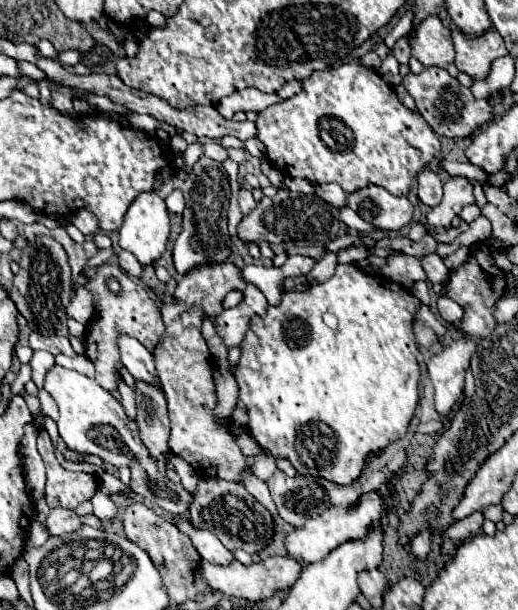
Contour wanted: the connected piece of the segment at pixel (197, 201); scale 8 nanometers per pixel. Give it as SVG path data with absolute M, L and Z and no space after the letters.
M201 156L189 174L185 174L183 170L173 170L167 176L167 170L161 170L157 174L157 182L153 190L165 196L165 192L171 192L175 188L181 190L185 196L181 234L175 240L175 248L173 248L175 270L179 274L187 274L197 266L227 262L235 254L235 244L227 232L227 208L231 198L231 186L225 168L219 162Z

